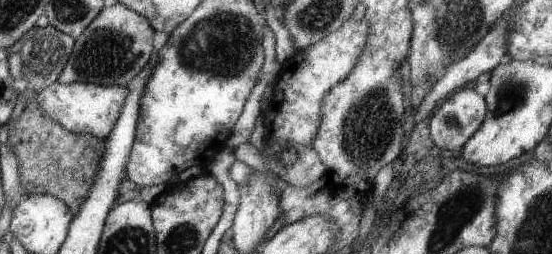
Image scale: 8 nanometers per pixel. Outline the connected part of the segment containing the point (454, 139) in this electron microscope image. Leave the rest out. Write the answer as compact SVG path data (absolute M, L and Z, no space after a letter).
M466 87L443 101L432 115L428 123L432 143L439 149L458 151L484 125L488 105L484 96Z

